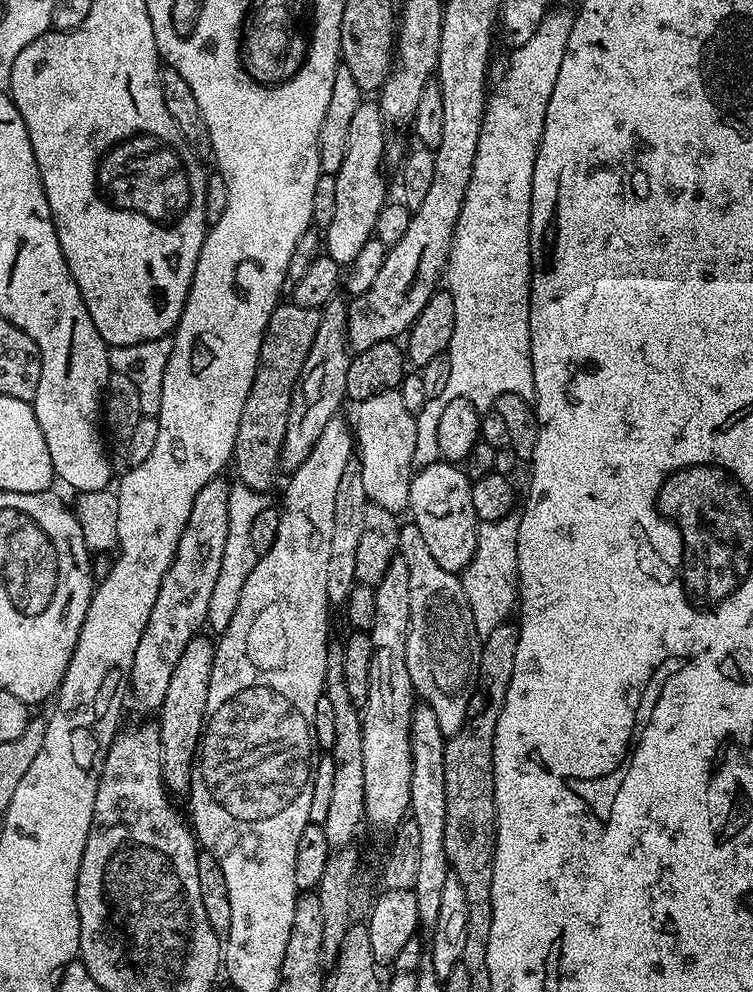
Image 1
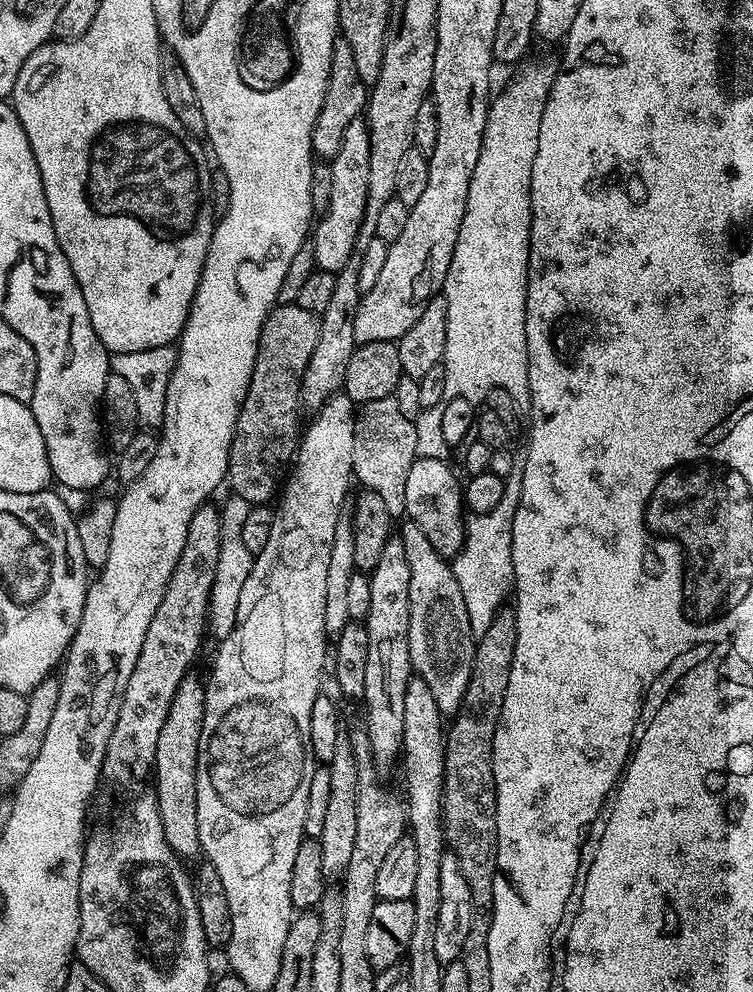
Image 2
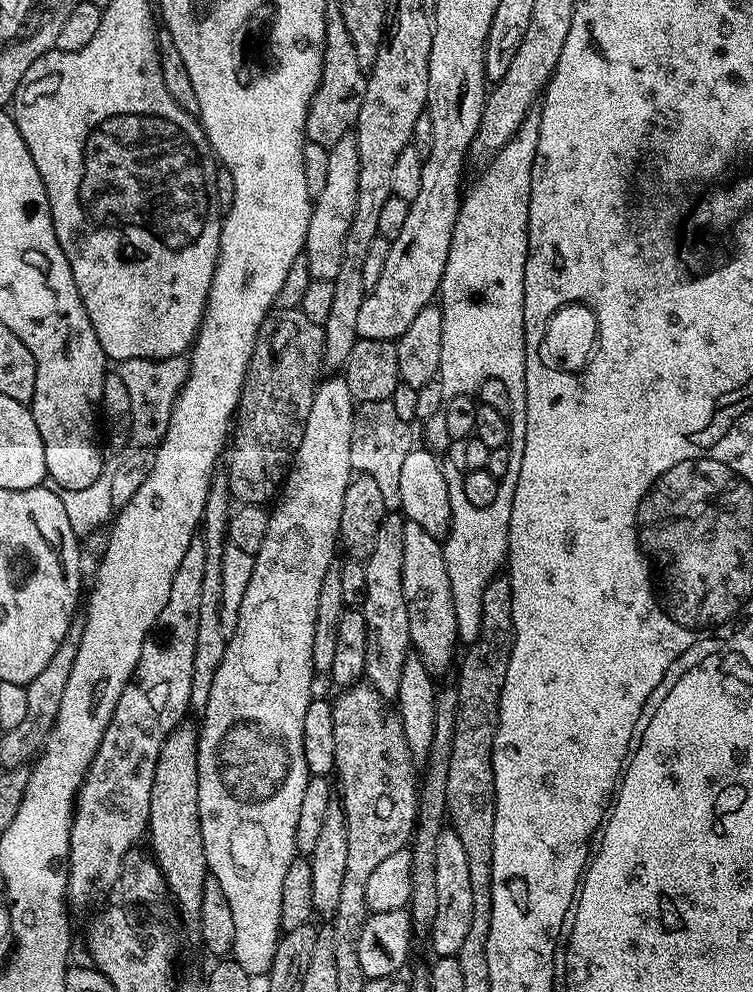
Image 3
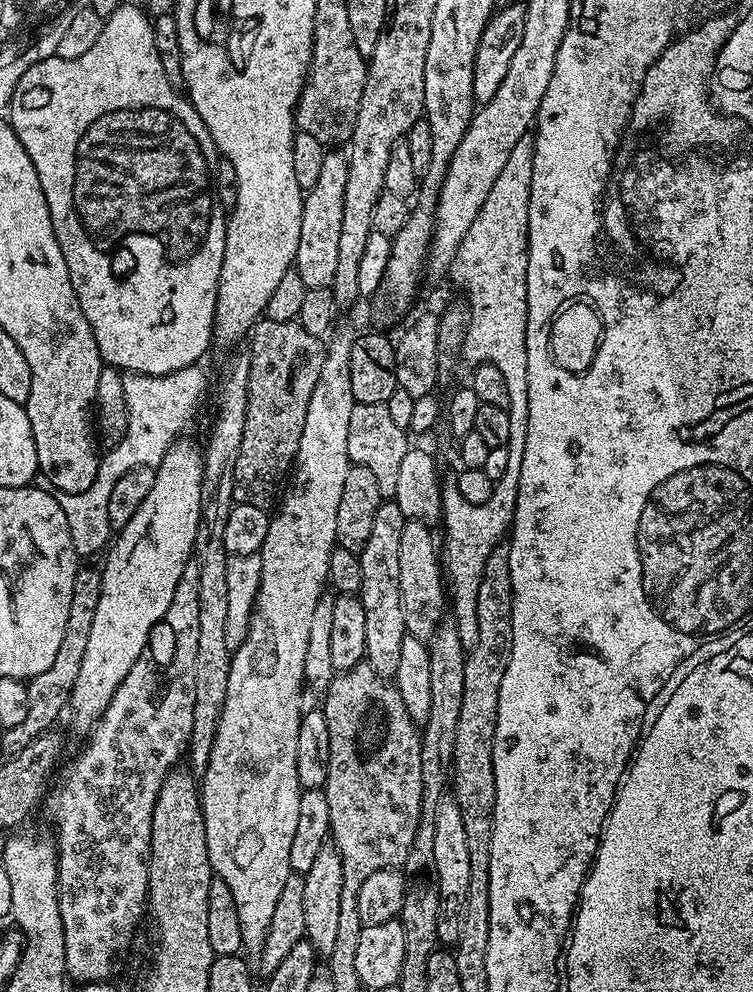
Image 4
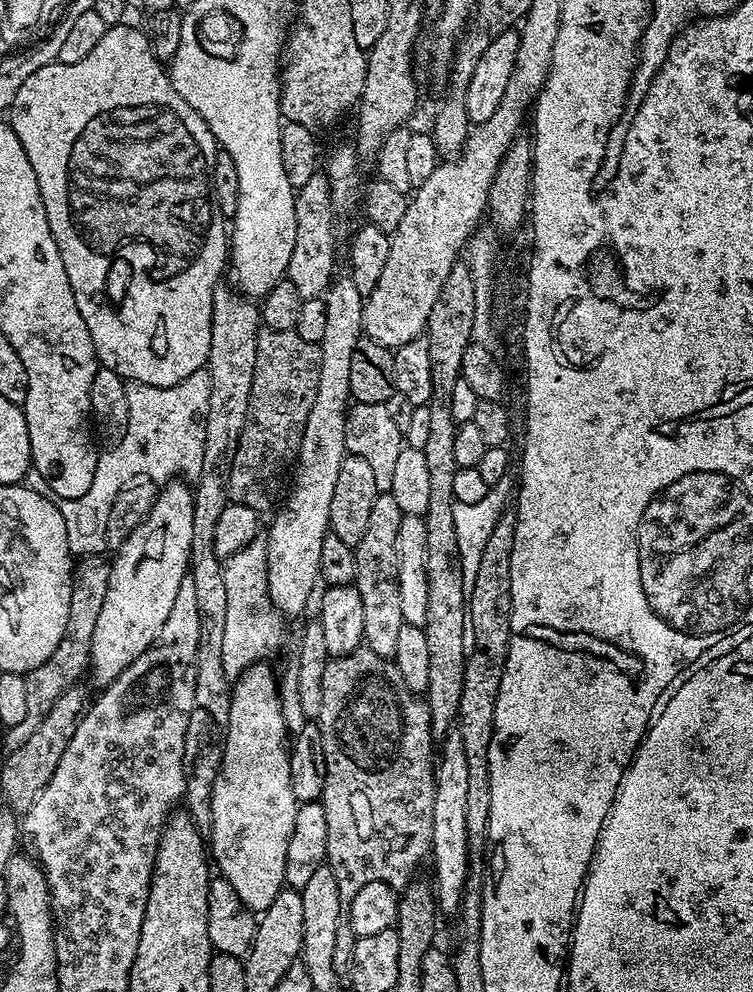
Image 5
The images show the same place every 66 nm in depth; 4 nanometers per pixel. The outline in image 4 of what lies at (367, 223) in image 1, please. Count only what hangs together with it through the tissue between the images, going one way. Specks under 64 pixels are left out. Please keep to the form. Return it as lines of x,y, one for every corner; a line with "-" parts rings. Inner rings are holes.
325,151
322,171
314,187
307,189
302,206
302,234
298,234
298,250
294,270
309,288
331,288
338,267
338,241
342,234
342,208
346,198
348,158
343,151

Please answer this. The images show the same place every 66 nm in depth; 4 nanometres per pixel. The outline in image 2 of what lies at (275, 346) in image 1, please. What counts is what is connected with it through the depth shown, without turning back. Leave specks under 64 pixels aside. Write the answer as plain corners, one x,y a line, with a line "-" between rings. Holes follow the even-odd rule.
277,303
276,307
268,313
266,322
262,326
250,386
246,390
246,398
240,403
236,432
232,435
232,445
228,455
227,487
232,487
233,494
238,499
245,500
245,505
267,505
268,499
272,495
275,497
281,491
286,469
293,463
298,447
298,437
302,432
300,387
302,378
306,374
306,366
310,362
310,354
314,354
314,346
318,346
319,329
320,322
317,313
302,310
302,306
297,303

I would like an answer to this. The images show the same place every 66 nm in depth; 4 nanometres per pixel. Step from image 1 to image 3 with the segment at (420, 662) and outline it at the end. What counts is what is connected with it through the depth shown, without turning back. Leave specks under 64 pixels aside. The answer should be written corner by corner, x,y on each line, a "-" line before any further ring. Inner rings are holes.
408,520
406,524
408,536
402,542
402,590
404,597
408,603
408,613
410,614
410,638
412,639
412,648
415,655
419,656
420,661
426,666
426,670
430,672
433,678
441,678
448,672
448,667
455,665
458,660
458,652
456,656
456,644
458,645
458,622
456,621
456,602
458,599
457,593
454,591
454,585
450,582
450,574
446,574
446,558
444,557
444,549
441,541
435,540
430,534
426,534
426,530
422,530
422,526
418,526
418,522

